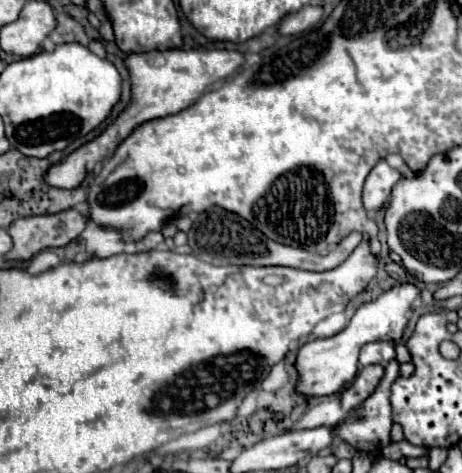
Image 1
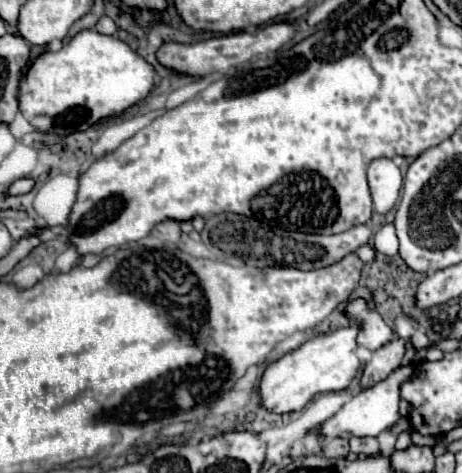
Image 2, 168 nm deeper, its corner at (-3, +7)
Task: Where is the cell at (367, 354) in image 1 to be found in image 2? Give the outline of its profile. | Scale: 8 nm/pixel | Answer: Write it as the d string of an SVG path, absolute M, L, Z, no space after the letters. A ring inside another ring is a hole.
M351 300L347 304L347 316L351 320L359 320L359 336L357 336L357 344L363 346L363 348L369 348L369 350L377 350L389 342L395 340L393 336L393 330L383 322L383 318L371 310L367 306L365 300Z

